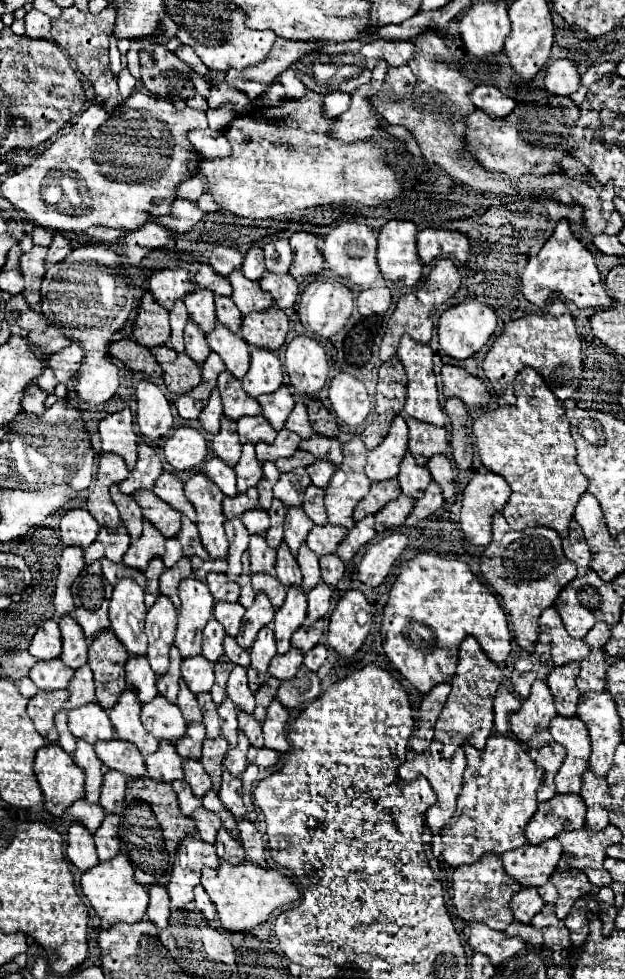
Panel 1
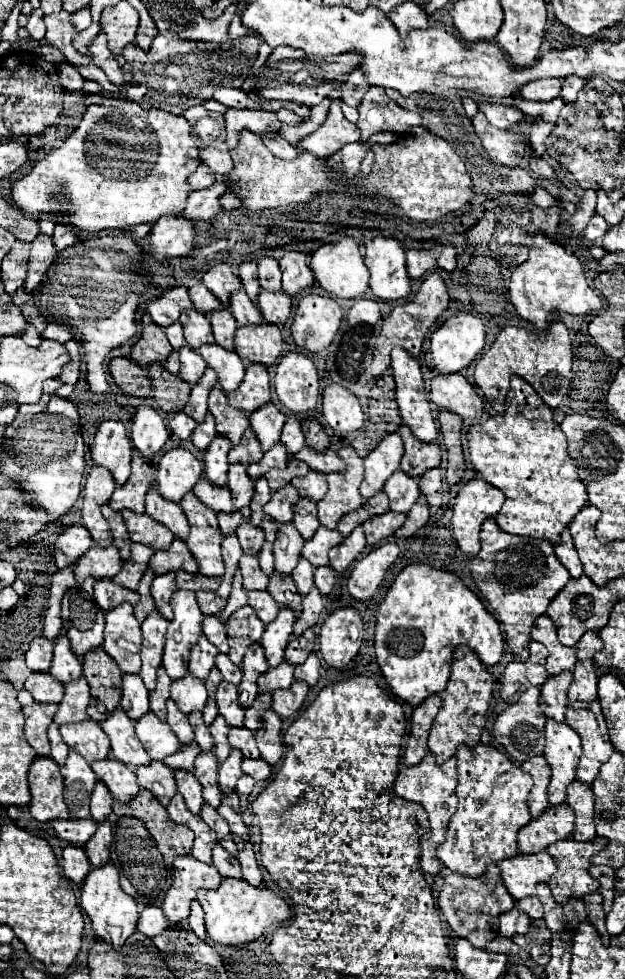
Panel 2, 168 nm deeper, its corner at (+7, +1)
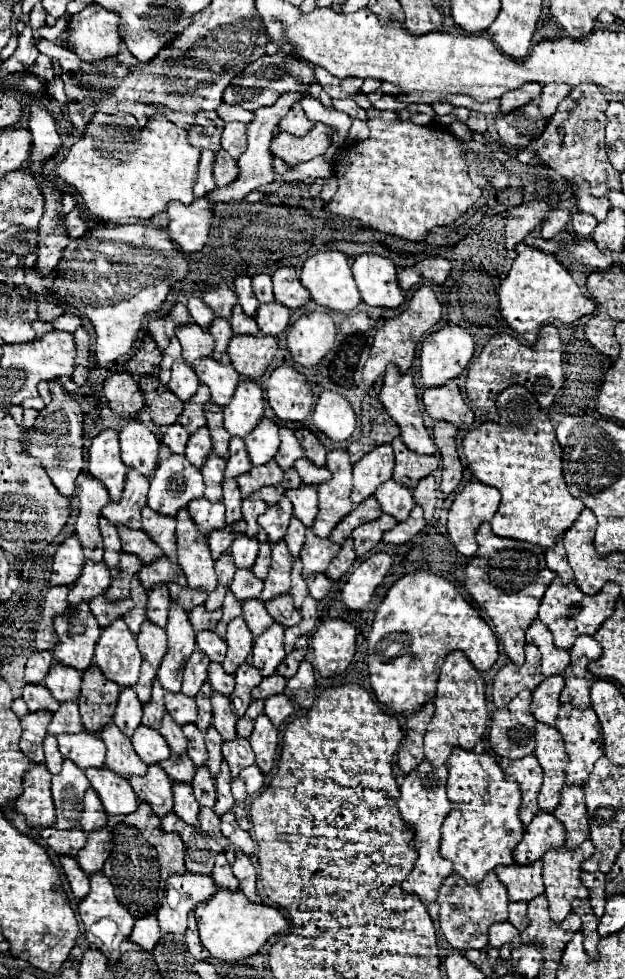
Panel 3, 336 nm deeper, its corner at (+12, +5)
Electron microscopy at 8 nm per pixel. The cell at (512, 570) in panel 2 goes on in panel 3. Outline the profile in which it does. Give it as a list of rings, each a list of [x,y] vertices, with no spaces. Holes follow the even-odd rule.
[[[483,522],[477,530],[477,544],[479,550],[467,564],[467,578],[465,588],[471,598],[485,610],[485,616],[491,618],[507,656],[521,666],[525,662],[523,646],[525,646],[525,632],[529,624],[537,618],[537,610],[547,586],[557,578],[545,564],[543,548],[523,540],[501,538],[493,534],[489,522]]]

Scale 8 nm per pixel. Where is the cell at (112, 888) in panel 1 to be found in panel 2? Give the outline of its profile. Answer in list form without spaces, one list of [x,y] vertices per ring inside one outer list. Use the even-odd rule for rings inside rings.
[[[106,864],[106,866],[100,866],[100,868],[92,868],[88,878],[84,880],[82,884],[82,908],[84,912],[90,916],[92,920],[92,928],[94,928],[94,934],[112,944],[114,948],[120,948],[128,938],[130,934],[136,930],[136,924],[138,924],[138,904],[134,902],[134,898],[130,898],[122,888],[120,888],[120,882],[118,882],[120,874],[118,874],[118,868],[114,864]],[[110,930],[118,930],[120,936],[116,938],[116,934],[112,934]]]

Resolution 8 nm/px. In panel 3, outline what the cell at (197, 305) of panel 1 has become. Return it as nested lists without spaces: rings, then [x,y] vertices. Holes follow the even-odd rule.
[[[185,324],[185,326],[177,326],[175,336],[181,342],[183,348],[183,360],[187,364],[193,364],[197,358],[201,356],[211,356],[213,354],[213,336],[209,334],[209,330],[197,326],[197,324]]]

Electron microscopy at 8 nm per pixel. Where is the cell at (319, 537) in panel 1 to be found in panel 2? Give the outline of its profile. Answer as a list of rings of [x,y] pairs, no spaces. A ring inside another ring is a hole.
[[[318,528],[312,540],[304,544],[302,556],[312,564],[312,566],[326,566],[328,564],[328,552],[330,548],[342,544],[342,534],[338,530],[328,530],[328,528]]]

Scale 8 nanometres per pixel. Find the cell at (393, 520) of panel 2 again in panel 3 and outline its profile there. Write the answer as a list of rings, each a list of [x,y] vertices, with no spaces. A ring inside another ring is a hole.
[[[383,514],[377,520],[371,520],[371,522],[361,524],[353,532],[357,556],[365,556],[367,552],[371,552],[379,544],[379,540],[383,538],[383,532],[391,530],[395,524],[397,524],[397,520],[393,516],[389,516],[389,514]]]

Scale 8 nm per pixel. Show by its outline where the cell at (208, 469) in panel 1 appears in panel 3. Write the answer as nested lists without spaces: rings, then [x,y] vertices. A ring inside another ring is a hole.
[[[195,498],[193,502],[189,502],[187,508],[203,534],[211,532],[213,528],[225,526],[225,504],[223,502],[209,502],[207,498]]]

